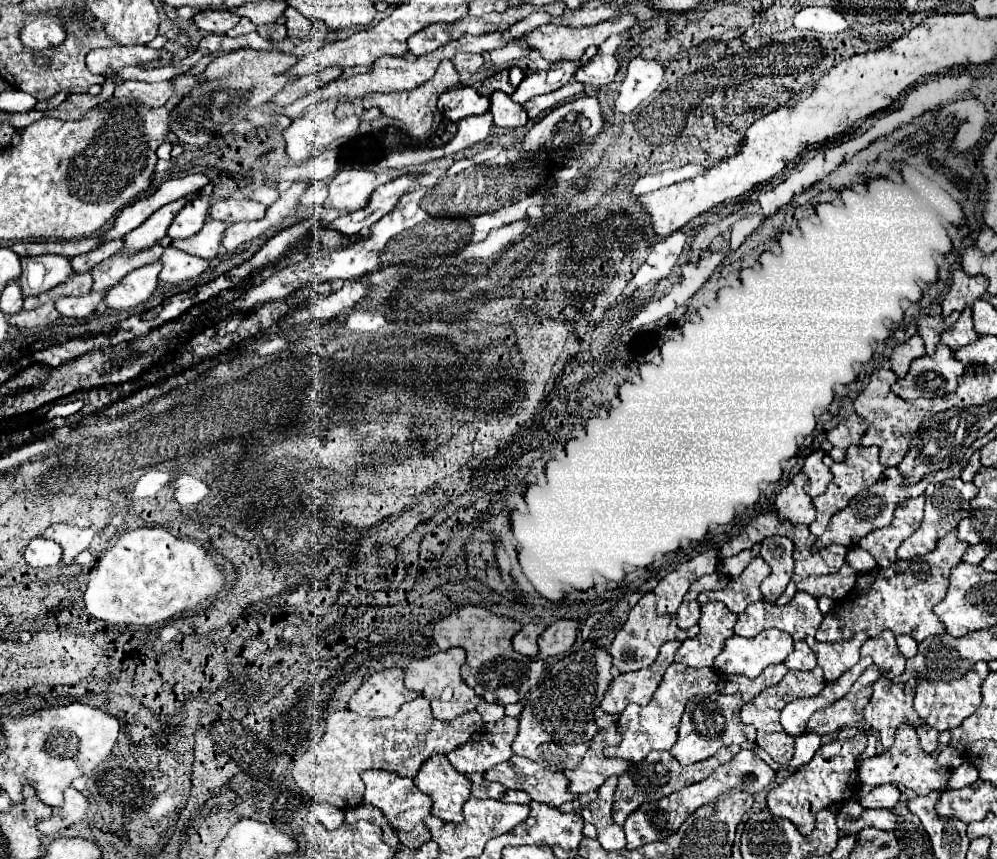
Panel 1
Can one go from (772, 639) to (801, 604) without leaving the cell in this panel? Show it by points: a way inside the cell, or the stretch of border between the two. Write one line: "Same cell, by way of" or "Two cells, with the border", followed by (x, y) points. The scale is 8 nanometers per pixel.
Two cells, with the border (735, 634), (740, 637), (752, 638), (759, 635), (762, 631), (779, 629), (789, 633), (795, 642)

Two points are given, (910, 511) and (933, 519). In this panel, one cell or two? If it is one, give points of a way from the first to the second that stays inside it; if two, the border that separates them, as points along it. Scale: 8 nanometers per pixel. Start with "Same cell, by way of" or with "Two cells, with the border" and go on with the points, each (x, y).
Two cells, with the border (898, 559), (898, 547), (904, 542), (904, 539), (918, 531), (922, 524), (925, 509), (924, 494)

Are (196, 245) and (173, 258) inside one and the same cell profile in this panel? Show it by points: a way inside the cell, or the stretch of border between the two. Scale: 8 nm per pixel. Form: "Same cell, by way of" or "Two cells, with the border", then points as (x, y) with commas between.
Two cells, with the border (164, 248), (175, 247), (180, 249), (180, 251), (184, 251), (184, 253), (211, 261)

